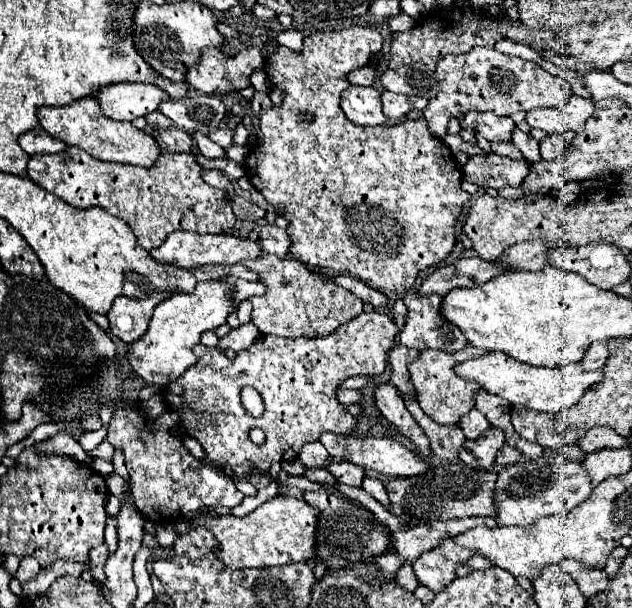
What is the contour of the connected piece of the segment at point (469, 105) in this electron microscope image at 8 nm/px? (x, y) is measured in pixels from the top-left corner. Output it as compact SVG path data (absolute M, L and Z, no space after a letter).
M474 47L464 55L446 55L438 61L436 67L440 93L430 99L424 109L424 119L428 121L430 133L434 137L444 137L448 121L468 111L492 111L498 115L512 115L518 111L532 111L538 107L558 107L566 105L572 97L572 87L566 79L560 79L540 65L500 53L496 49Z

